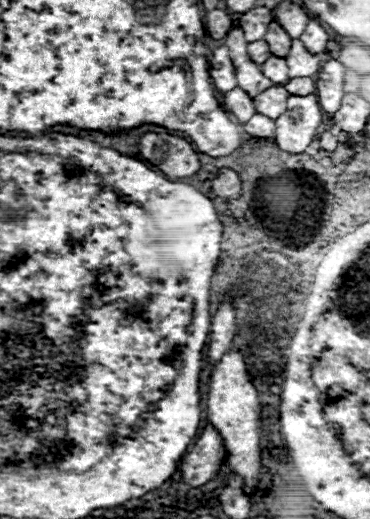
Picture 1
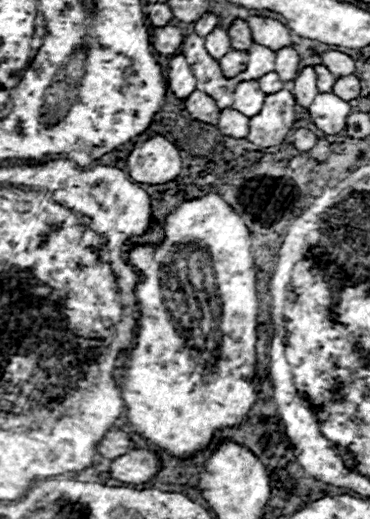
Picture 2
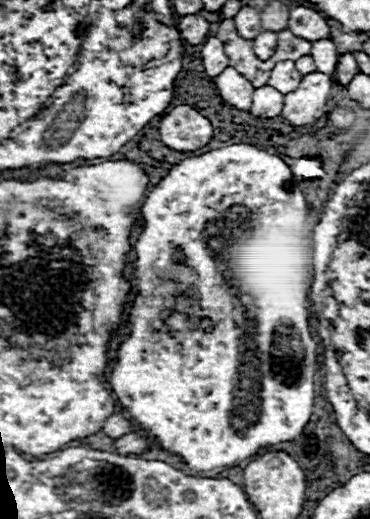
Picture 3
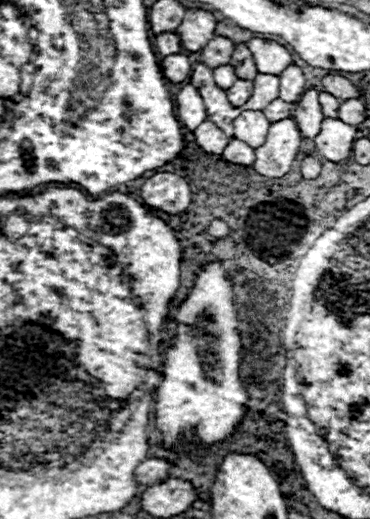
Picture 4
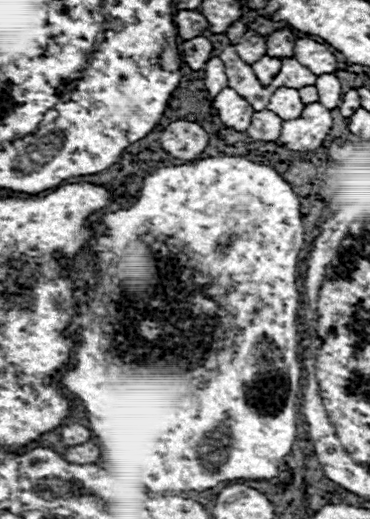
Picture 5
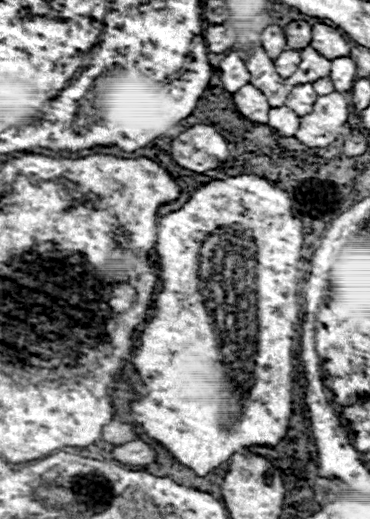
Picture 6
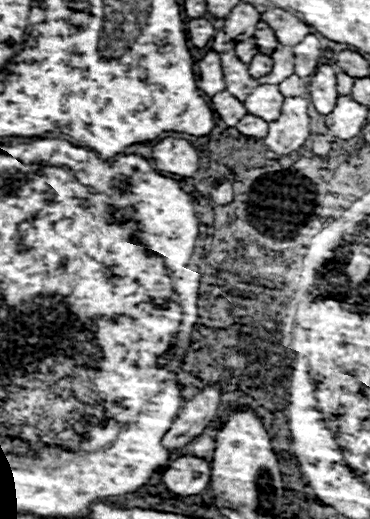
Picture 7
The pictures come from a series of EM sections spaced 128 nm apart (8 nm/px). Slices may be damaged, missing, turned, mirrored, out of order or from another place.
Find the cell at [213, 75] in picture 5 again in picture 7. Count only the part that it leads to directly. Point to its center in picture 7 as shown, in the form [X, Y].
[212, 82]

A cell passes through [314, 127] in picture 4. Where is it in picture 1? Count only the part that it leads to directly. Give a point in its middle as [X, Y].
[330, 81]

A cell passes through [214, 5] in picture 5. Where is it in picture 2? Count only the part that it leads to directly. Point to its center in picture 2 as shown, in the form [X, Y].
[190, 0]

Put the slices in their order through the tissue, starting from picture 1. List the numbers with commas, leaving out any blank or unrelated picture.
1, 7, 4, 2, 6, 3, 5

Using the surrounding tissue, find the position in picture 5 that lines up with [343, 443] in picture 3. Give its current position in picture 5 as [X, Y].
[312, 473]

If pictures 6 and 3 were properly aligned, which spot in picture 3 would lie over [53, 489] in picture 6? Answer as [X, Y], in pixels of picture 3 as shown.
[72, 488]

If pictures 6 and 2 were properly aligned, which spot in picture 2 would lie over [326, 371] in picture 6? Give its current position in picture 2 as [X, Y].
[297, 368]

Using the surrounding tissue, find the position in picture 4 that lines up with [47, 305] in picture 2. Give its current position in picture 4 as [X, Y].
[58, 342]

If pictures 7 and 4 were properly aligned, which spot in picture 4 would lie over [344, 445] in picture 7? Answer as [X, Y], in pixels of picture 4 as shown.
[340, 452]

